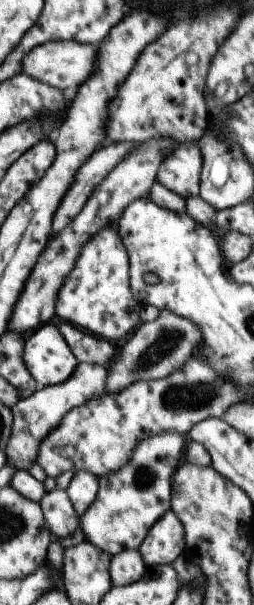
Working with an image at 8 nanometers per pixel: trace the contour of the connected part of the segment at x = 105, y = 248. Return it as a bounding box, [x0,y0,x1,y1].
[55,226,141,344]

